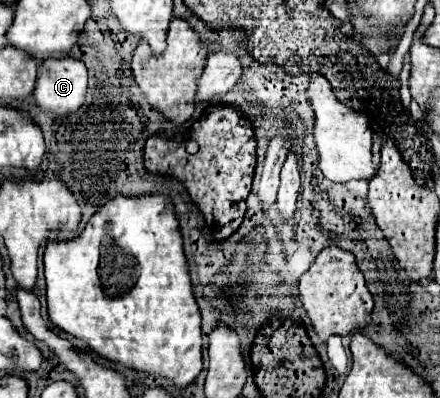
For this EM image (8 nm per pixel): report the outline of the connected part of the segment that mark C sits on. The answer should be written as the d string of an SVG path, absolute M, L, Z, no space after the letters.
M47 58L39 66L35 102L41 110L67 116L83 104L85 90L87 68L79 58Z

